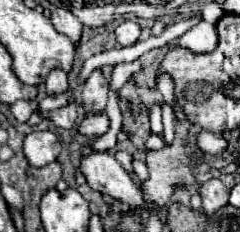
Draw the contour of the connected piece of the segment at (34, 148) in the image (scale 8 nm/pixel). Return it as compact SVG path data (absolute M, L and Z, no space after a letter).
M32 131L24 139L24 155L30 165L44 167L46 163L52 163L62 149L62 143L58 147L58 135L52 131Z

